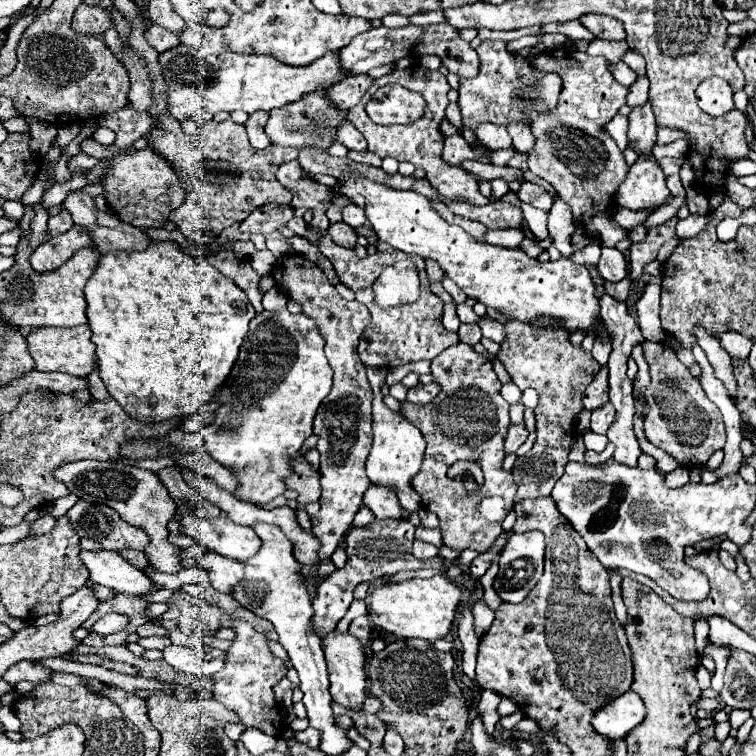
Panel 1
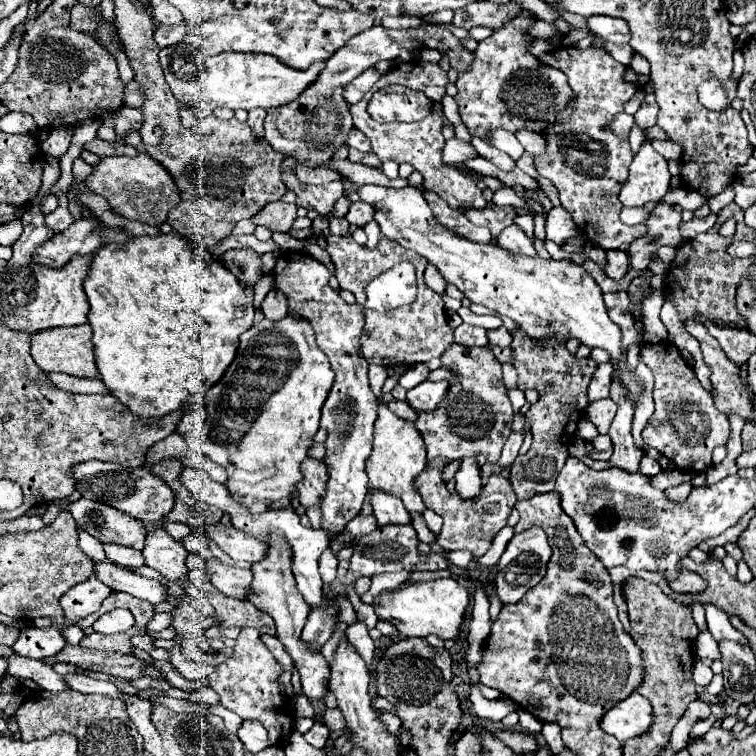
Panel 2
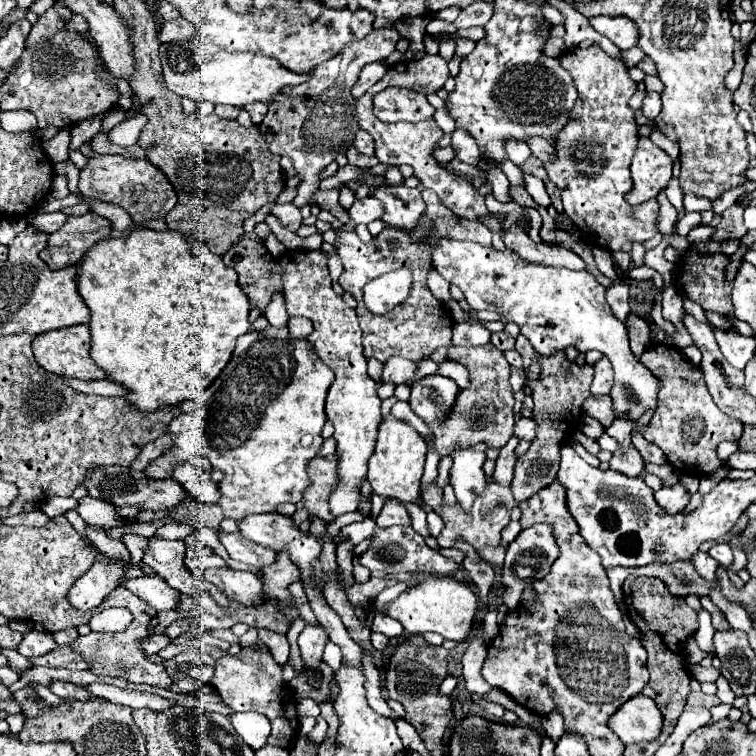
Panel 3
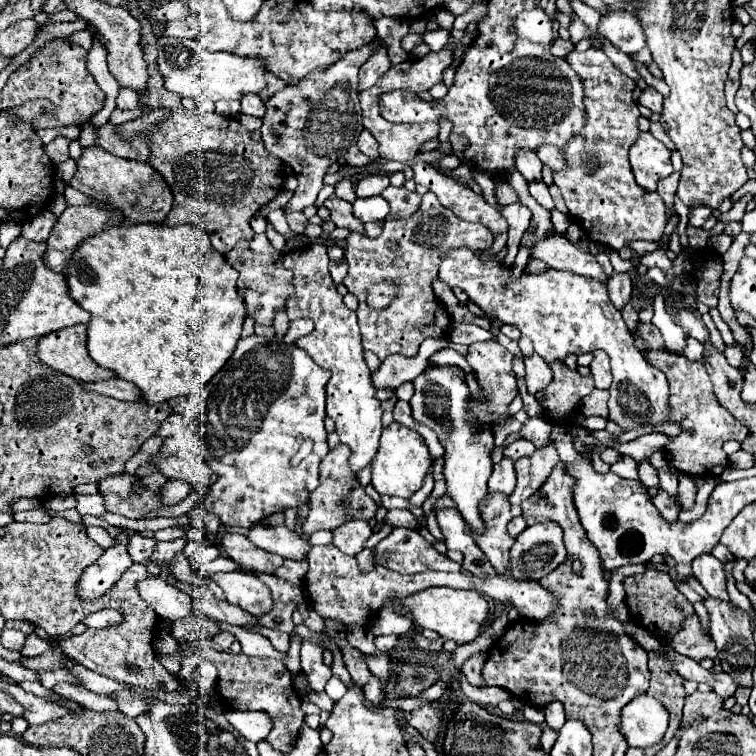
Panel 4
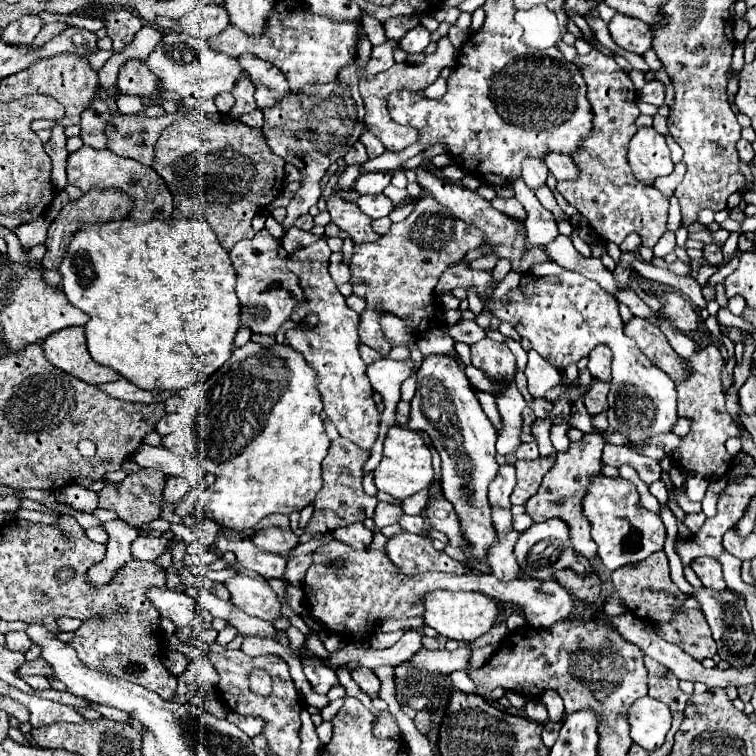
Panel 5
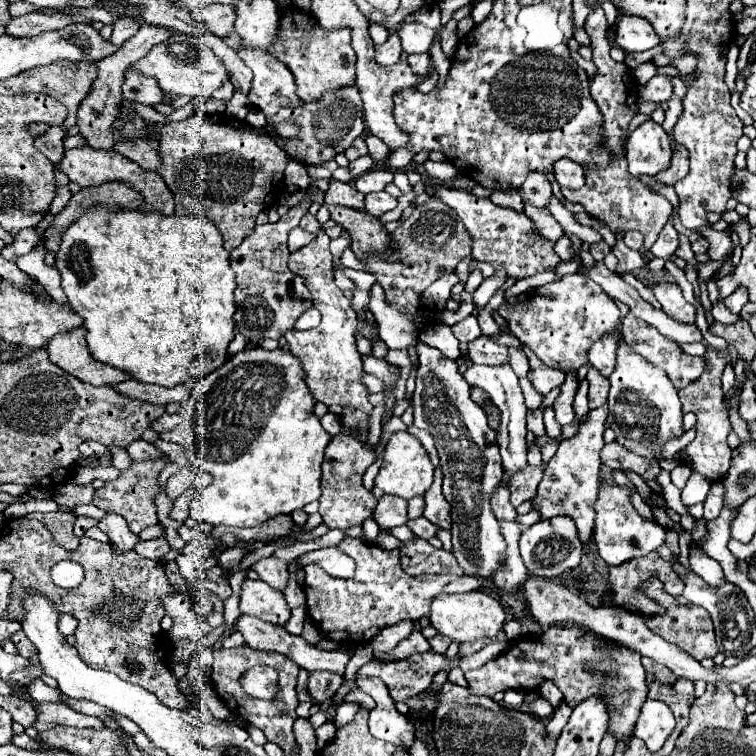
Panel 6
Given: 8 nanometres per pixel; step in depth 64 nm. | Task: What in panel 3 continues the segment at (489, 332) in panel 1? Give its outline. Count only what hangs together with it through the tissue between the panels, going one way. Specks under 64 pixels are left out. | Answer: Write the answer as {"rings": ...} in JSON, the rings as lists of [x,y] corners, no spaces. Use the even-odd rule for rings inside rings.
{"rings":[[[496,332],[496,334],[492,334],[492,344],[496,344],[496,348],[500,348],[500,350],[512,350],[514,348],[514,338],[512,336],[508,336],[506,332]]]}

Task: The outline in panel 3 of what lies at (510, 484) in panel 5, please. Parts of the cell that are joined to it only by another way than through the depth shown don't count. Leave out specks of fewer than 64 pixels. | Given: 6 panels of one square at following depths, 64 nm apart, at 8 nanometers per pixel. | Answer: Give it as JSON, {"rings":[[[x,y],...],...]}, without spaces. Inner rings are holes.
{"rings":[[[512,436],[508,440],[508,444],[500,450],[500,456],[496,460],[496,468],[494,468],[494,474],[490,478],[490,482],[494,484],[500,484],[500,486],[510,486],[512,484],[512,478],[514,478],[514,462],[516,462],[516,456],[514,456],[514,448],[520,440],[516,436]]]}

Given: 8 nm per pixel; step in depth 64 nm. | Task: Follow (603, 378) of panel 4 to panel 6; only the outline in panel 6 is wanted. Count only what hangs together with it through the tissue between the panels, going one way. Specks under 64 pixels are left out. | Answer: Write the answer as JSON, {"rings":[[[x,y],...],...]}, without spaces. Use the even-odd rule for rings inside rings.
{"rings":[[[610,332],[606,336],[602,336],[600,340],[596,340],[592,346],[590,346],[590,352],[588,352],[588,362],[600,370],[600,374],[604,374],[606,378],[614,372],[614,366],[616,366],[616,350],[620,346],[620,338],[622,338],[622,332],[616,334],[616,332]]]}

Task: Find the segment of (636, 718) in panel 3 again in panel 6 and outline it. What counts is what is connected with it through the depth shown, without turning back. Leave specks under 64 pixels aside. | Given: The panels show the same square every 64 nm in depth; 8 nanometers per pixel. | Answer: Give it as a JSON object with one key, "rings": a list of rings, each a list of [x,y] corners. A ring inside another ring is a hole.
{"rings":[[[646,700],[638,722],[634,726],[634,736],[642,738],[648,750],[660,750],[676,726],[672,710],[658,700]]]}

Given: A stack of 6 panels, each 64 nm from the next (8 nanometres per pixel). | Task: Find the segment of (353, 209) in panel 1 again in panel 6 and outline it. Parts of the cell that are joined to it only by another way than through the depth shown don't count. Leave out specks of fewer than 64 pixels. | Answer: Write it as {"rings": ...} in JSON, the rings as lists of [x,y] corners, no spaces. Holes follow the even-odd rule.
{"rings":[[[374,192],[374,194],[366,194],[366,212],[372,216],[380,216],[388,210],[394,210],[398,206],[398,200],[394,196],[390,196],[388,192]]]}

